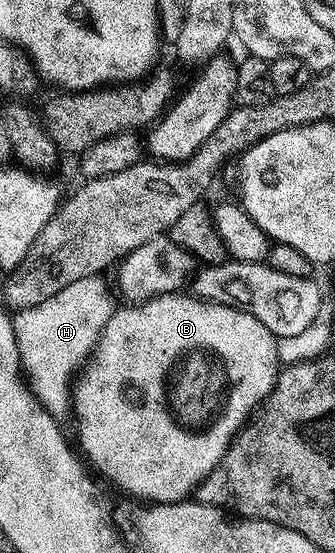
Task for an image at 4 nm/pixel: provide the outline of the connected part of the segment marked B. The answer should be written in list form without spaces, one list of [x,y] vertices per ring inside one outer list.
[[[185,292],[164,294],[158,298],[150,298],[147,302],[131,304],[123,308],[125,309],[114,309],[107,328],[103,328],[101,339],[97,341],[97,347],[93,350],[87,367],[75,384],[75,419],[77,418],[79,424],[77,430],[81,436],[79,450],[94,471],[99,470],[119,489],[126,490],[137,498],[146,498],[144,500],[146,503],[184,502],[196,491],[197,485],[219,464],[219,460],[233,442],[234,435],[271,392],[279,373],[277,338],[263,324],[259,324],[255,316],[246,314],[244,310],[234,305],[223,306],[214,302],[203,302],[195,296],[188,298]]]

